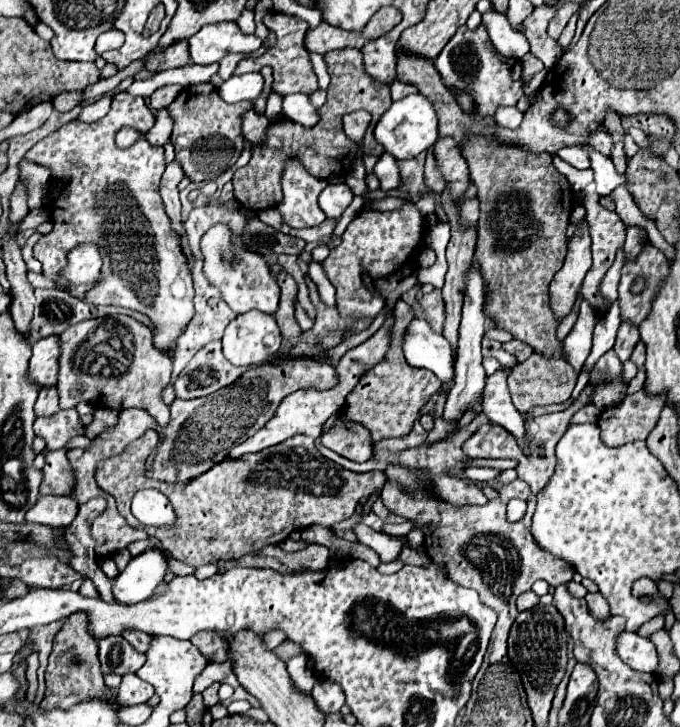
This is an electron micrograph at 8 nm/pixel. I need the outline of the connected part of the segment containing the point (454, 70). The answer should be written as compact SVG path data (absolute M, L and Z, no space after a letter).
M460 26L458 32L450 38L450 42L444 46L444 50L438 54L434 64L444 84L448 88L454 86L454 88L470 90L478 102L478 112L486 116L492 116L500 104L514 106L522 94L528 96L532 90L536 90L546 76L546 70L544 70L536 74L530 82L522 82L522 62L516 58L506 58L498 54L490 46L490 38L484 26L480 26L478 30L468 30L466 26Z

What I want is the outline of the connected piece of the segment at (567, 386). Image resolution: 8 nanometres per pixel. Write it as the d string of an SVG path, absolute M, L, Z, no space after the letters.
M533 352L522 364L518 364L514 370L510 370L508 374L510 396L516 410L520 410L520 414L528 414L532 406L538 406L538 404L544 406L544 404L556 404L556 402L568 400L574 386L576 386L576 374L564 358L546 358L536 352Z

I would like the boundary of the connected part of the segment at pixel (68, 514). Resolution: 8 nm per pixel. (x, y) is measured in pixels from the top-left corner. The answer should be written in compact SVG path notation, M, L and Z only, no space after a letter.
M40 496L38 502L26 512L28 522L46 524L46 526L70 526L78 514L78 504L72 496Z

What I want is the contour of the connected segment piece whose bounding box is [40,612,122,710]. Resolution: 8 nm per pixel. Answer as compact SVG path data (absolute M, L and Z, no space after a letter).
M76 612L66 620L62 630L54 638L54 650L50 654L50 664L46 668L46 696L40 704L42 710L52 710L52 708L68 710L74 704L86 702L90 698L102 698L114 704L116 708L122 708L116 690L104 684L104 674L100 672L100 660L98 660L98 642L88 632L88 624L90 624L88 614Z

